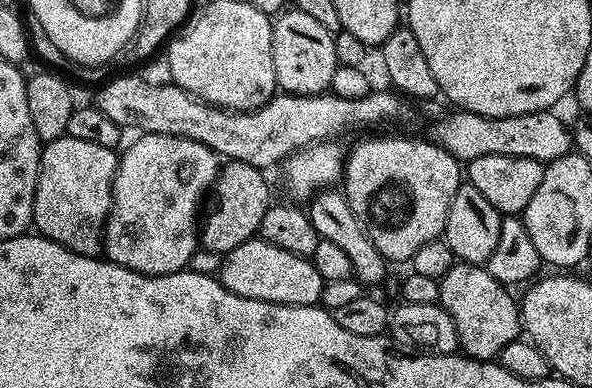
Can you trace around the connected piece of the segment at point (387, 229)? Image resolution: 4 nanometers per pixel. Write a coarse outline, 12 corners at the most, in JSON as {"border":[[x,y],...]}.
{"border":[[366,138],[348,204],[390,264],[443,237],[463,181],[433,140]]}

